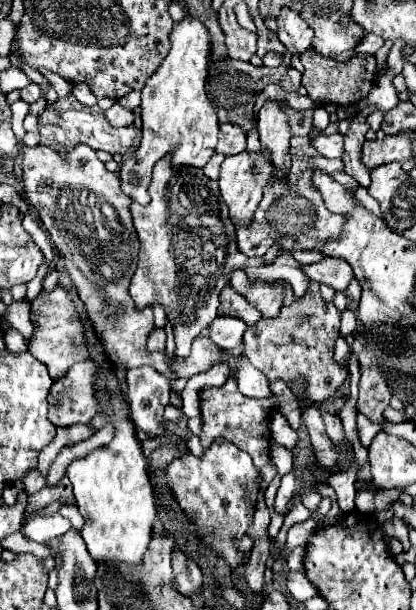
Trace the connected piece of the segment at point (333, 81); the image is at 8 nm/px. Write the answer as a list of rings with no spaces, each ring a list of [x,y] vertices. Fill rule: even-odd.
[[[307,50],[303,56],[303,86],[307,88],[307,94],[311,100],[319,100],[321,104],[353,104],[359,102],[363,96],[369,94],[373,82],[365,76],[365,66],[375,66],[373,56],[355,56],[353,62],[335,62],[335,60],[323,60],[323,56],[315,54],[313,50]],[[343,68],[351,68],[353,72],[343,76]]]

